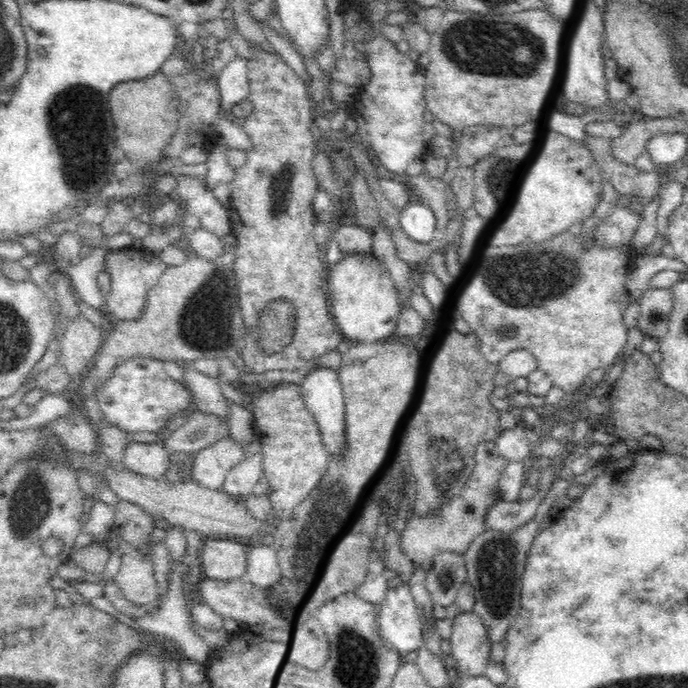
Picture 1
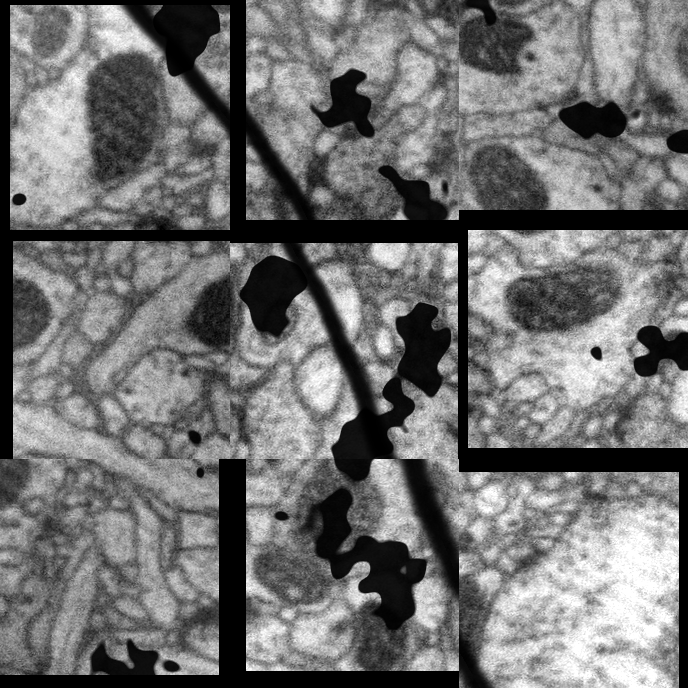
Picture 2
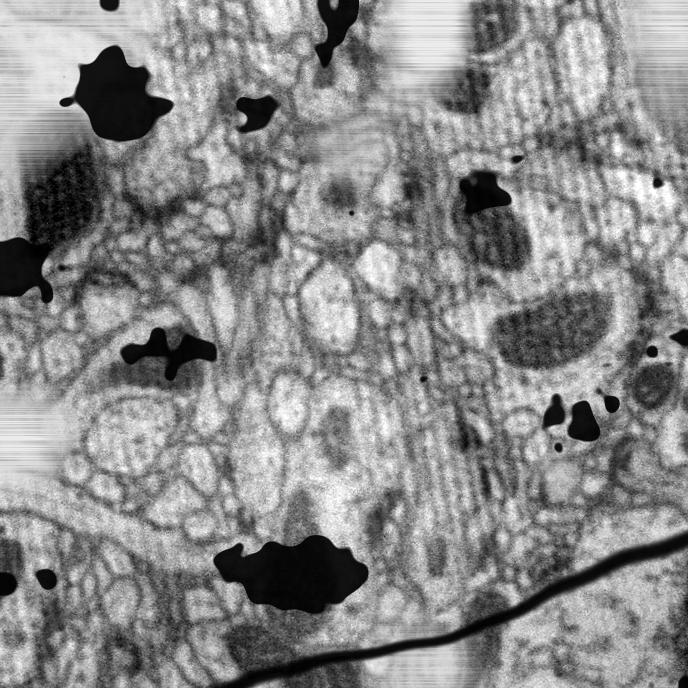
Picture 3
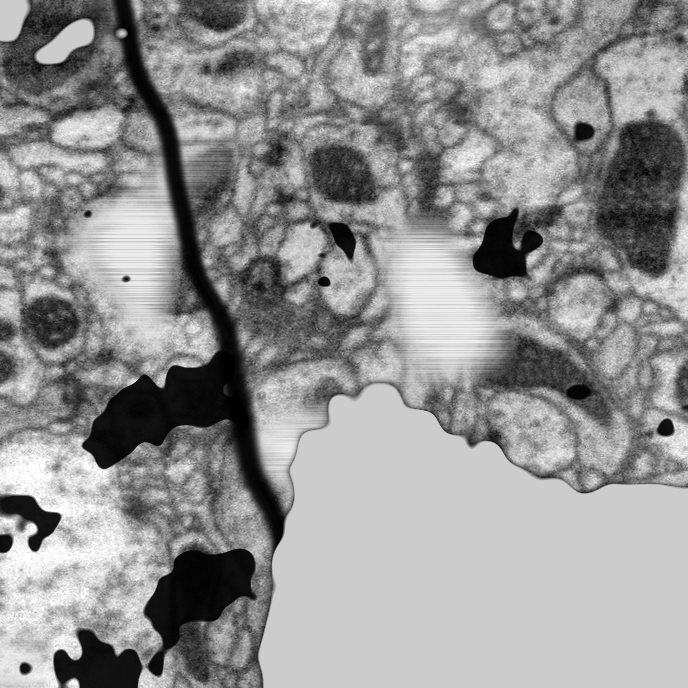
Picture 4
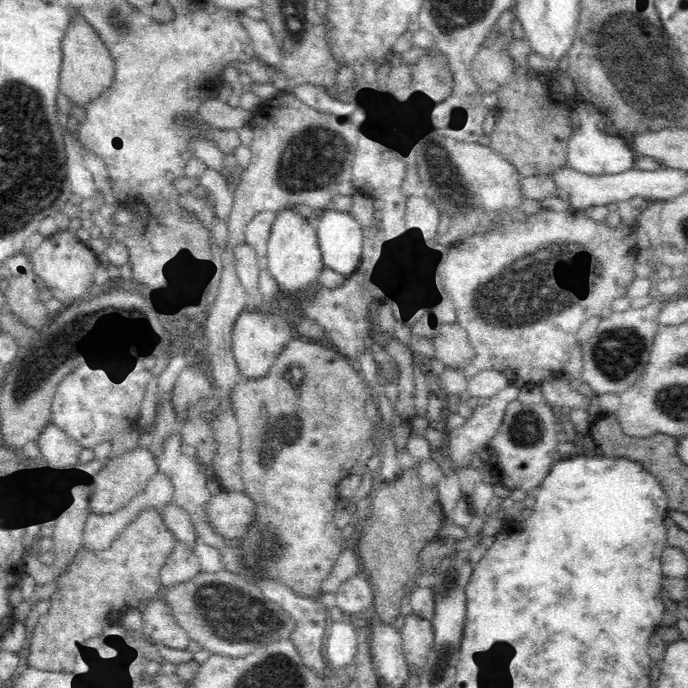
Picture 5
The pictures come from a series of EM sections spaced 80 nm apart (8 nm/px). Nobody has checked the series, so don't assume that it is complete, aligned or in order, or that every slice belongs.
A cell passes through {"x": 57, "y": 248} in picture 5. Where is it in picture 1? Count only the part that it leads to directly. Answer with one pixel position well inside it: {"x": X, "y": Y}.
{"x": 134, "y": 271}

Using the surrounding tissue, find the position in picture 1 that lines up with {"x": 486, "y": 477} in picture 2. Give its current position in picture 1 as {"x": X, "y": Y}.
{"x": 507, "y": 425}

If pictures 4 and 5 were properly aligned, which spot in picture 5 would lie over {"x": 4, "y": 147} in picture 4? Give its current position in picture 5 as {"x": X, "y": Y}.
{"x": 682, "y": 182}

